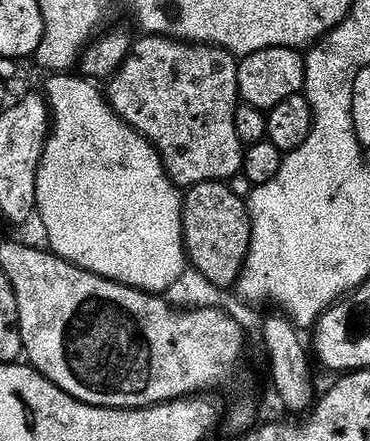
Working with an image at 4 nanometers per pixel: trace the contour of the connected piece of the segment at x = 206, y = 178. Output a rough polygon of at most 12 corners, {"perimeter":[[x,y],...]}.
{"perimeter":[[145,34],[113,112],[178,188],[230,181],[238,57]]}

